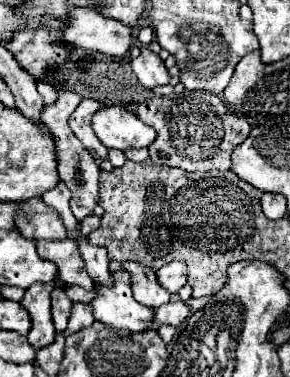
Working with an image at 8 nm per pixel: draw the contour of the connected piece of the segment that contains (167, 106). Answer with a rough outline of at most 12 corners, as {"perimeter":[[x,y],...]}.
{"perimeter":[[210,92],[144,100],[150,160],[230,170],[252,130]]}

